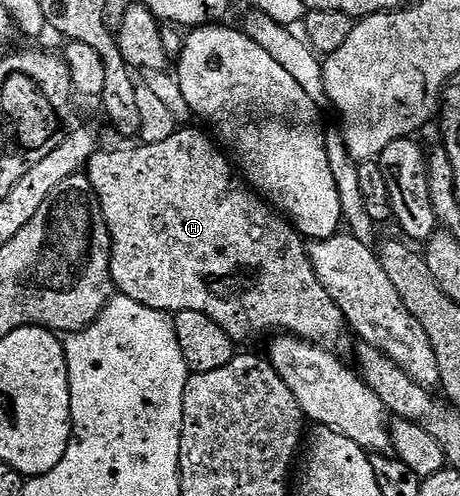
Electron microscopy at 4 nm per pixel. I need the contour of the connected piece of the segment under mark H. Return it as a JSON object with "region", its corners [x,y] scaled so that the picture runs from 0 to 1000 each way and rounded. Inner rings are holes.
{"region":[[[385,258],[361,280],[304,288],[298,300],[243,300],[237,308],[213,304],[198,317],[187,335],[187,353],[200,371],[204,403],[217,415],[217,435],[230,456],[239,488],[239,546],[241,573],[254,575],[267,597],[291,603],[328,623],[354,623],[367,635],[393,631],[398,623],[439,627],[504,677],[507,690],[522,692],[537,683],[546,671],[574,671],[580,663],[615,667],[637,679],[652,679],[659,688],[676,688],[683,696],[722,700],[722,694],[752,671],[752,649],[735,611],[717,603],[717,587],[700,579],[691,554],[670,520],[670,494],[663,480],[567,391],[550,385],[517,355],[507,327],[496,325],[478,310],[478,300],[443,268],[426,260]]]}

